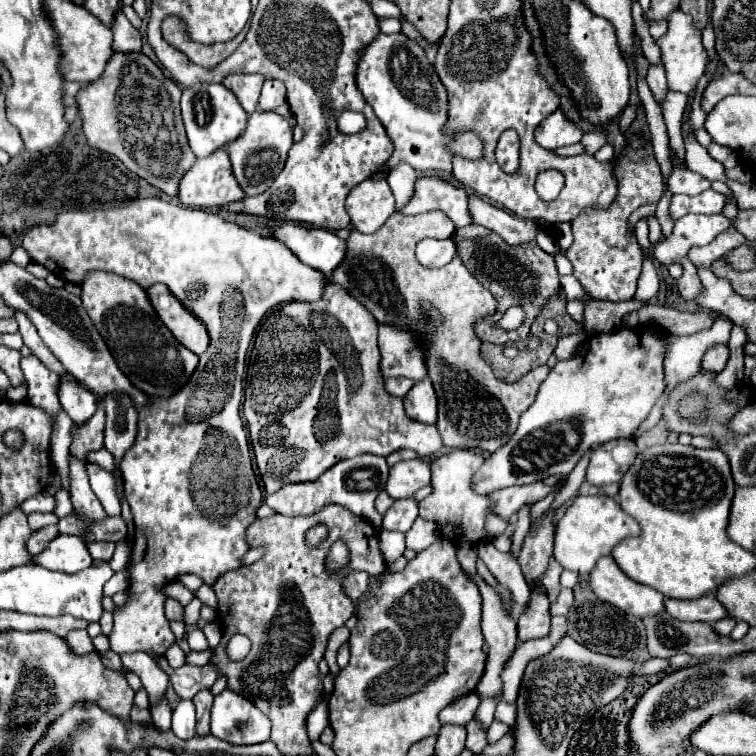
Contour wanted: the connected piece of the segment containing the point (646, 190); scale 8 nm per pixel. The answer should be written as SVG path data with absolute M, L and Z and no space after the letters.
M644 134L632 136L626 152L614 162L614 178L618 184L618 194L608 208L588 208L572 220L574 242L566 252L566 258L574 266L574 276L596 300L622 302L632 300L642 270L642 248L628 224L628 216L646 202L660 200L665 186L660 174L660 166L654 157L653 147Z

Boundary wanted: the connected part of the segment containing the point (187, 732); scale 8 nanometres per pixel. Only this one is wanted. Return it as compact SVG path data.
M180 700L174 708L172 716L172 730L182 740L188 740L188 736L196 734L196 718L194 718L194 702L192 700Z

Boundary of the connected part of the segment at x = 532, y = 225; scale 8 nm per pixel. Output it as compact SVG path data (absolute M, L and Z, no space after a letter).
M470 196L470 208L474 222L498 234L508 246L522 246L536 242L540 226L534 220L516 218L506 210L480 200L478 196Z

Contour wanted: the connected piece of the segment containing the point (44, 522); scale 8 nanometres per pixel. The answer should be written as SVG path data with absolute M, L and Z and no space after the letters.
M32 512L28 516L28 524L30 524L32 530L38 530L38 528L44 528L44 526L50 526L50 524L58 524L58 516L54 512L50 512L50 514Z

